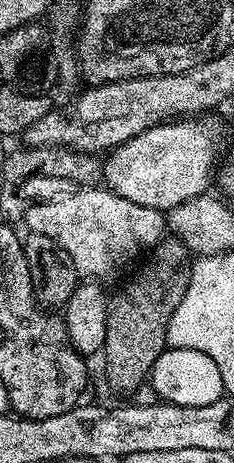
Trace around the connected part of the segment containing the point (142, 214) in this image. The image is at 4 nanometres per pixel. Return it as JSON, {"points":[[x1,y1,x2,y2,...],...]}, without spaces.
{"points":[[96,185,76,190,80,191,36,203,33,207,31,204,24,212,22,223,28,226,29,232,42,233,58,241,58,245,70,253,77,276,105,281,118,274,131,259,139,260,165,238,166,219,161,212,146,209,146,205,134,205,134,201,126,201,126,197,118,197]]}

